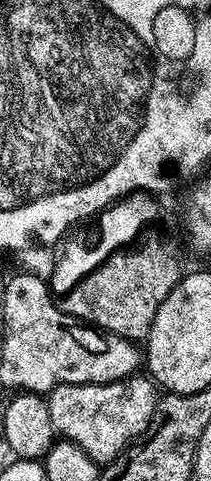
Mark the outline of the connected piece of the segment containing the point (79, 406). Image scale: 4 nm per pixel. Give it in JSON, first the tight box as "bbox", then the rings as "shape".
{"bbox":[47,373,158,465],"shape":[[[134,373],[129,378],[114,383],[64,383],[48,392],[47,402],[54,432],[82,447],[98,465],[111,462],[126,445],[134,442],[144,432],[153,416],[153,410],[157,408],[158,388],[153,379],[142,375]]]}

